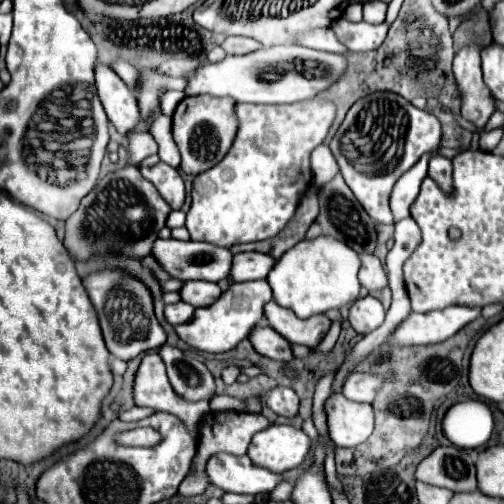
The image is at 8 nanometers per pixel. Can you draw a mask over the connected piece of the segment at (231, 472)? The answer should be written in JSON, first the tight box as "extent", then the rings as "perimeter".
{"extent":[208,454,284,494],"perimeter":[[[216,454],[208,460],[208,478],[224,492],[270,494],[284,482],[282,474],[254,466],[248,456]]]}

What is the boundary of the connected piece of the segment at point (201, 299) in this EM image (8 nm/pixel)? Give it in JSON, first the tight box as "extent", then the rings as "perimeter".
{"extent":[180,280,222,308],"perimeter":[[[204,280],[200,282],[186,282],[180,290],[180,296],[184,302],[192,304],[194,308],[198,306],[212,306],[220,298],[222,290],[218,284],[208,284]]]}

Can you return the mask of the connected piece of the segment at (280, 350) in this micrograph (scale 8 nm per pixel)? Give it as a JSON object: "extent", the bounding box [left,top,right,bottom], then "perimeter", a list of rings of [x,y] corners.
{"extent":[250,326,294,362],"perimeter":[[[256,326],[252,332],[250,332],[250,342],[252,346],[256,348],[258,354],[266,356],[266,358],[272,358],[272,360],[278,360],[278,362],[290,362],[294,360],[294,354],[292,354],[292,348],[290,348],[290,342],[284,340],[274,328],[270,326]]]}

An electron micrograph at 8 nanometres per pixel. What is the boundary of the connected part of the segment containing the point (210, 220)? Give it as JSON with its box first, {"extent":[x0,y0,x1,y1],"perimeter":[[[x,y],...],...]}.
{"extent":[186,96,336,248],"perimeter":[[[316,96],[280,106],[236,104],[236,116],[240,124],[232,148],[222,162],[194,178],[192,208],[186,214],[192,240],[224,248],[272,238],[292,220],[302,194],[312,182],[310,152],[328,136],[336,106]]]}

